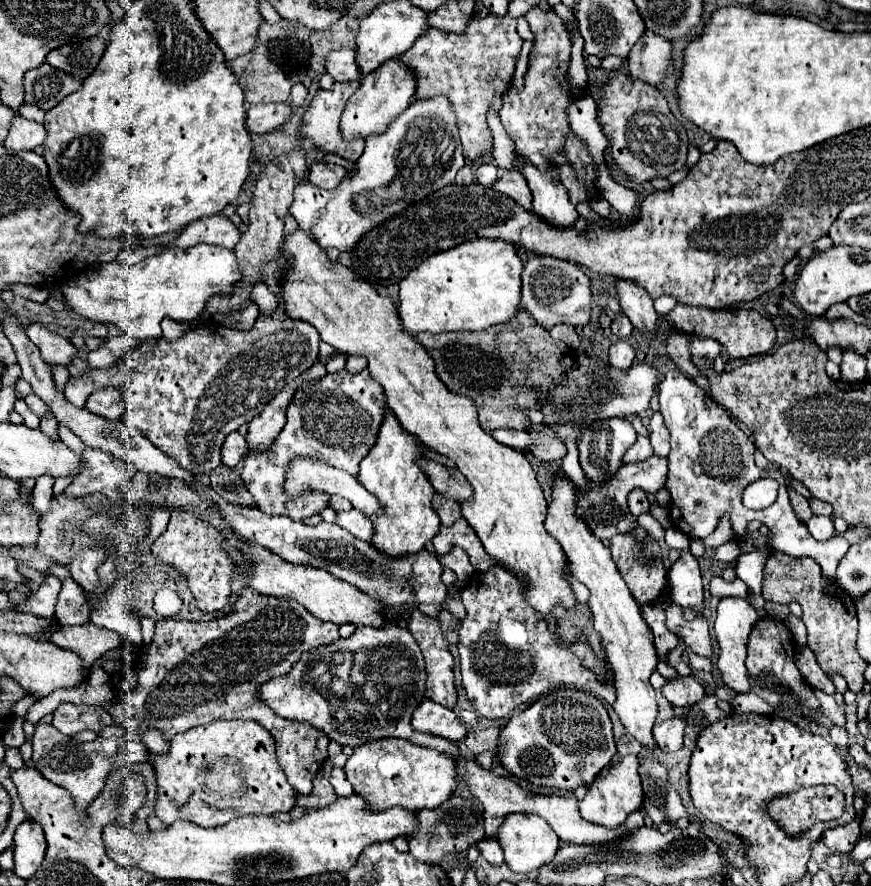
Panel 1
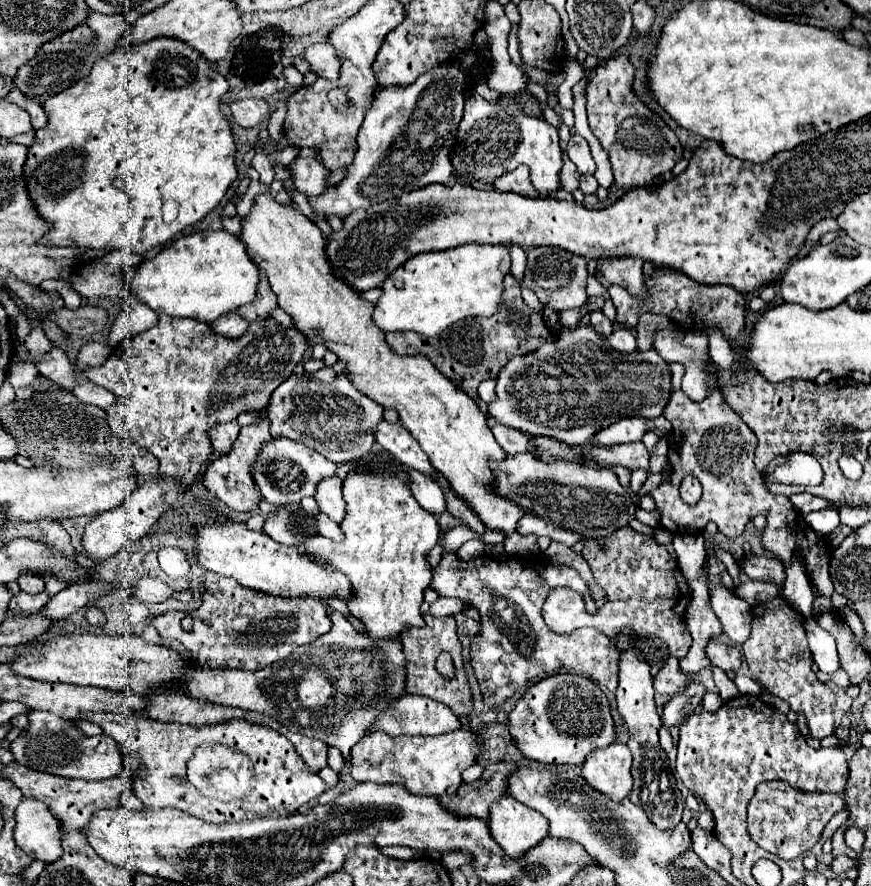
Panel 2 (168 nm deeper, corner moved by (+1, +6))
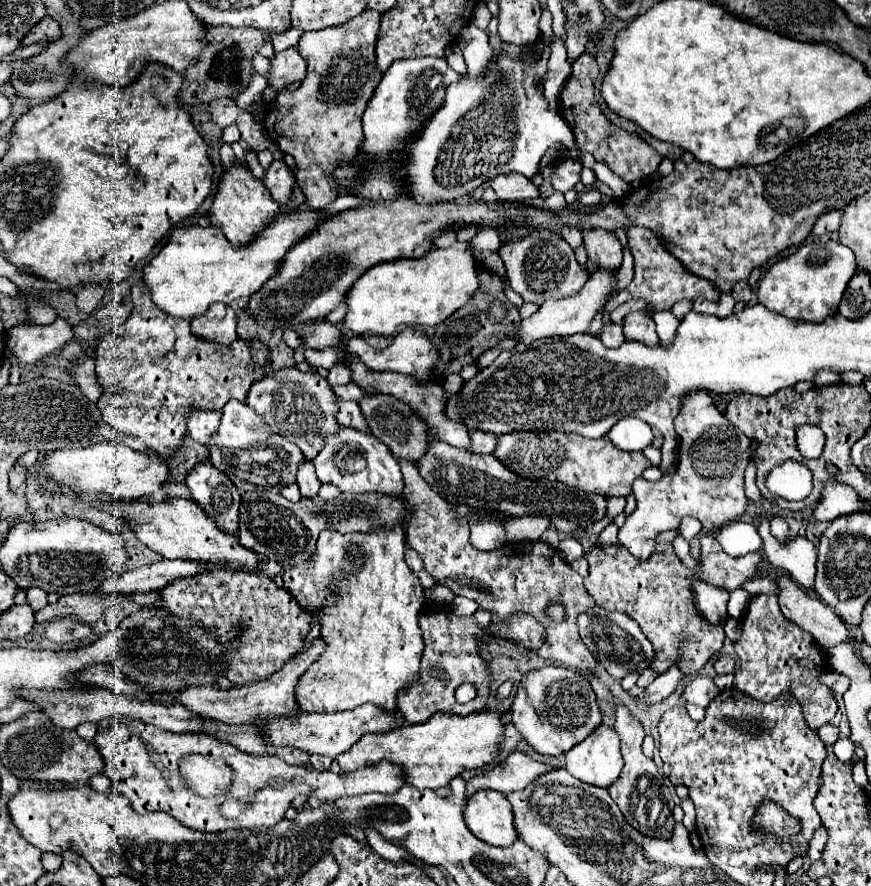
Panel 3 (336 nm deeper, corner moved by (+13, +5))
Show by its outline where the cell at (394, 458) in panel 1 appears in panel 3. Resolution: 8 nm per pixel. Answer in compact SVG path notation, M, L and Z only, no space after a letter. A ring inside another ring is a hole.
M397 523L391 529L375 529L369 533L323 531L309 563L285 569L285 589L293 593L299 605L311 609L311 613L321 609L321 637L327 643L321 659L303 673L297 685L297 701L305 713L347 711L363 703L375 703L381 709L395 711L397 691L419 677L423 639L417 617L425 597L417 575L405 563L405 539L403 523Z

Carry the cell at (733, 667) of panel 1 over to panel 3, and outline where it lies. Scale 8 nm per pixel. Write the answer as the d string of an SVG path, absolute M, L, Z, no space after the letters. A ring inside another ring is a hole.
M691 579L691 583L693 583L693 599L695 599L697 611L701 611L701 615L711 625L725 623L729 619L729 613L727 613L729 593L721 587L709 585L703 579Z

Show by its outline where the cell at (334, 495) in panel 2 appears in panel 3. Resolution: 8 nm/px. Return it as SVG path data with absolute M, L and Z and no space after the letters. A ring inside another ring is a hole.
M305 461L297 473L297 485L301 489L301 497L305 499L313 499L317 497L319 489L321 489L321 481L315 477L315 471L313 471L313 463L311 461Z

